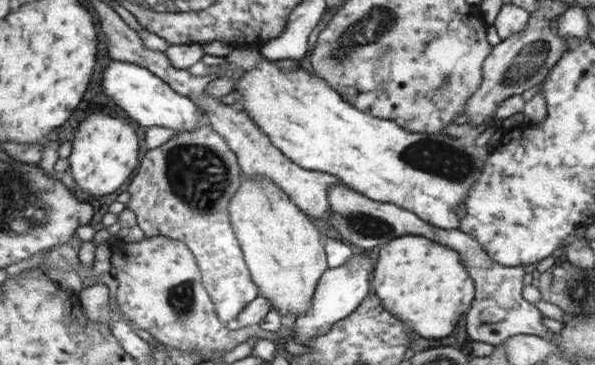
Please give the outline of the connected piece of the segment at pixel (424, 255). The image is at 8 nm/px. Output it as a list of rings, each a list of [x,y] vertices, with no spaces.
[[[412,234],[386,243],[378,252],[372,273],[370,288],[384,302],[382,305],[422,338],[448,336],[474,294],[473,280],[454,250]]]

